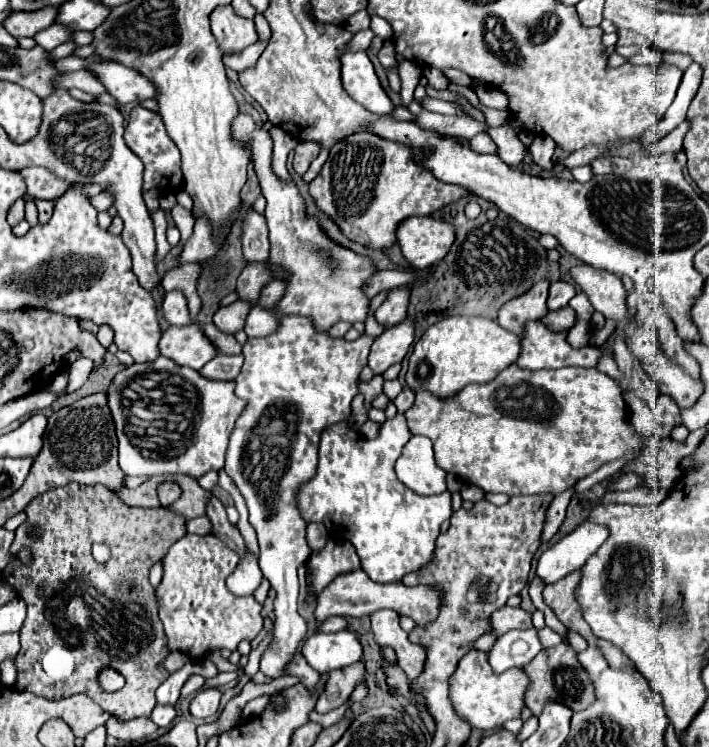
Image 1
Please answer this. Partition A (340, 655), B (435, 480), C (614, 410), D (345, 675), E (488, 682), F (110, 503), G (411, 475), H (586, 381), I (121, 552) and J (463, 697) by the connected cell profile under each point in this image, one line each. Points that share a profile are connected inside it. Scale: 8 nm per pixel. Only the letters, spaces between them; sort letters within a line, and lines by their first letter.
A
B G
C H
D
E J
F I

